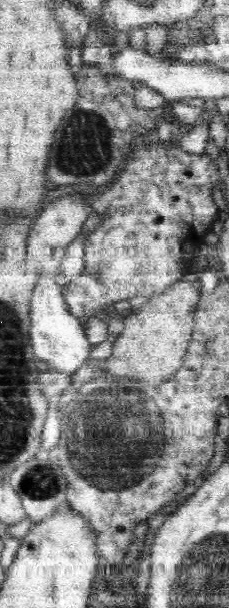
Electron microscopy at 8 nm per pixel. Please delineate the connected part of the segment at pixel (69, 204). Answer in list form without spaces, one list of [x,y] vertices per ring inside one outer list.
[[[65,197],[44,208],[27,238],[28,264],[33,274],[39,275],[39,271],[49,272],[49,274],[60,271],[60,263],[67,246],[80,234],[83,223],[91,215],[91,210],[92,207],[89,207],[89,203],[83,197]]]

